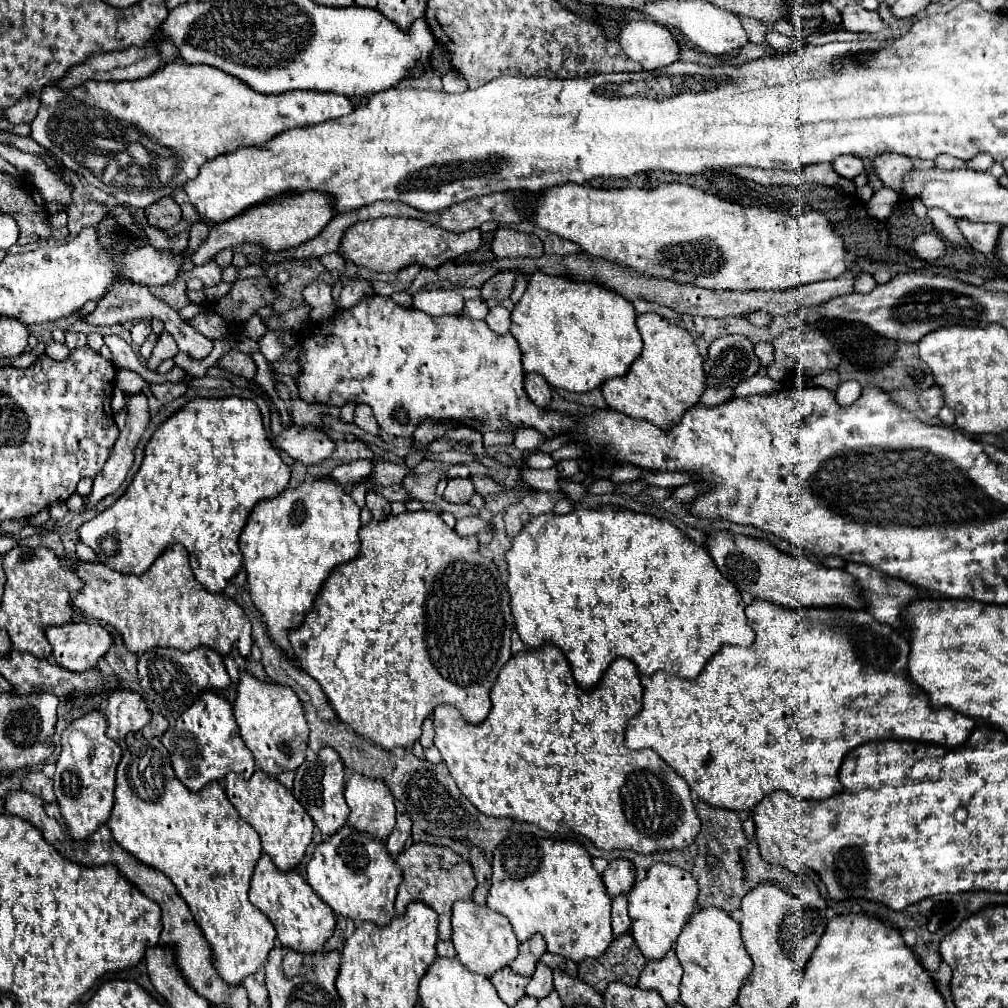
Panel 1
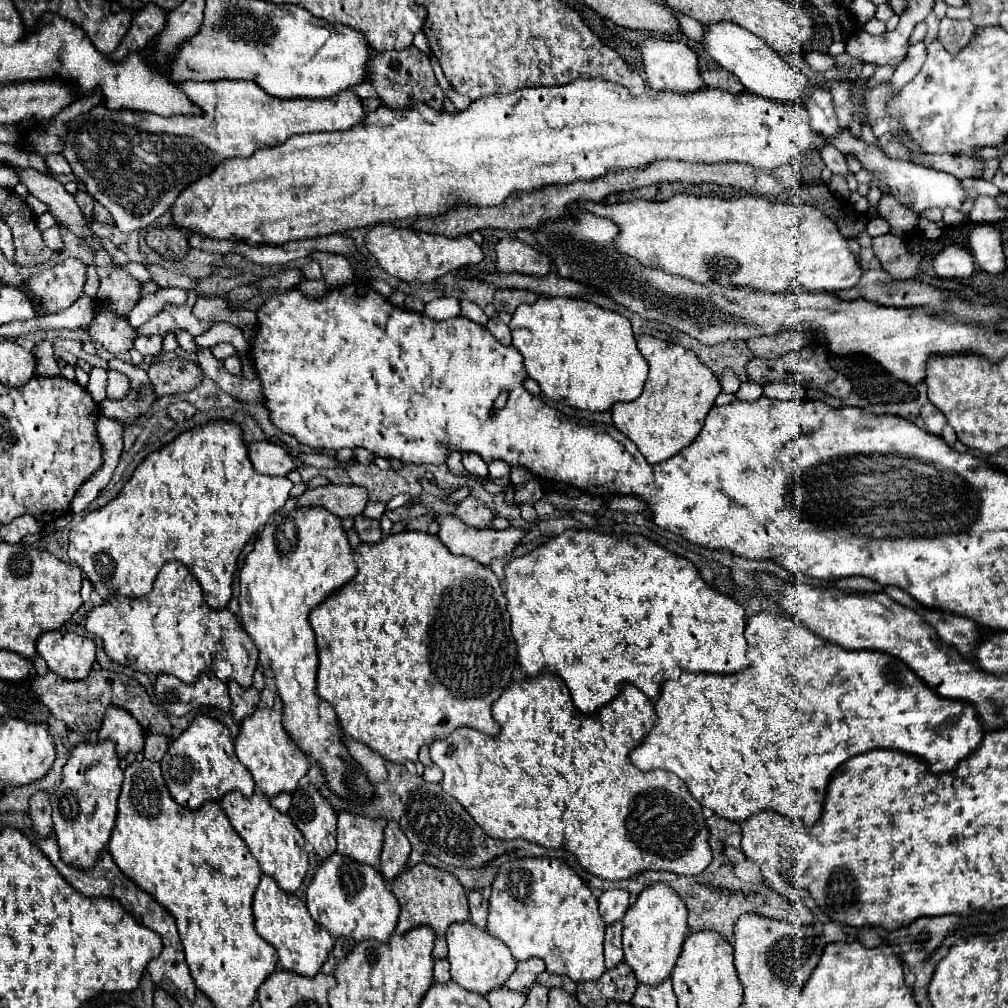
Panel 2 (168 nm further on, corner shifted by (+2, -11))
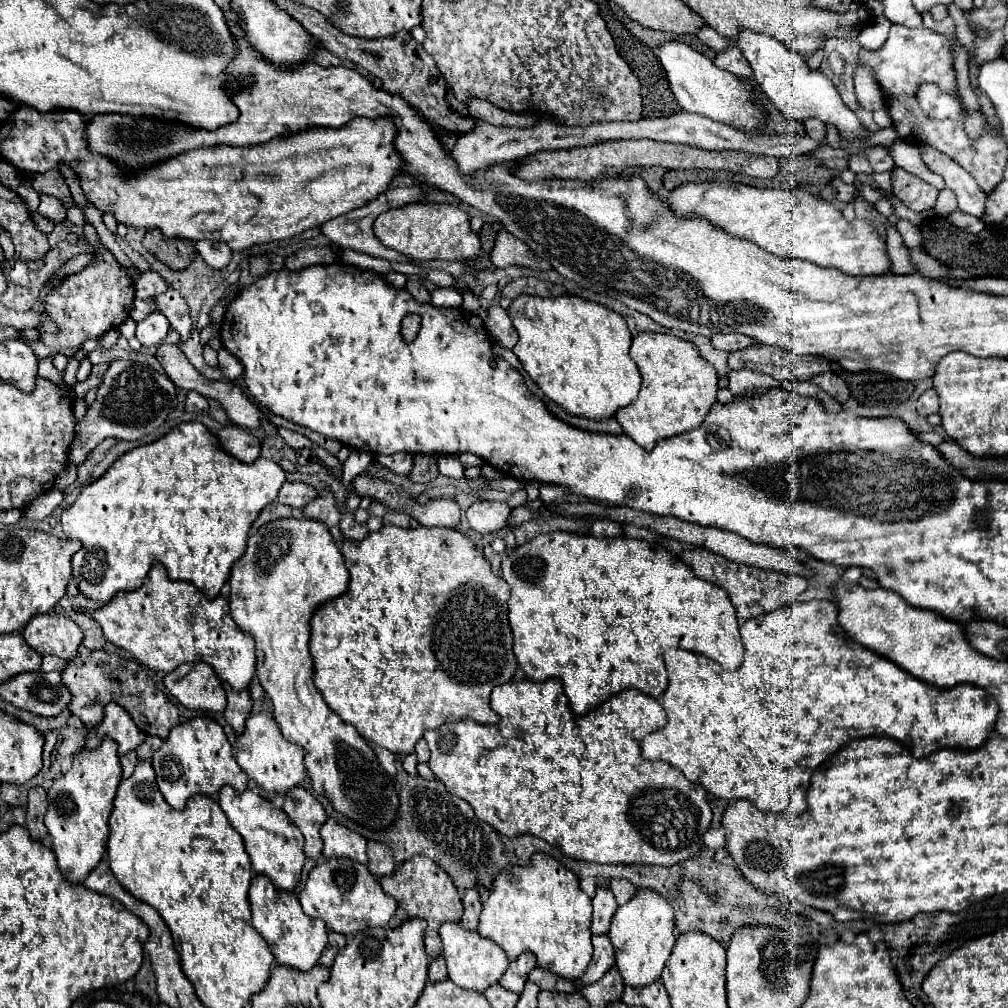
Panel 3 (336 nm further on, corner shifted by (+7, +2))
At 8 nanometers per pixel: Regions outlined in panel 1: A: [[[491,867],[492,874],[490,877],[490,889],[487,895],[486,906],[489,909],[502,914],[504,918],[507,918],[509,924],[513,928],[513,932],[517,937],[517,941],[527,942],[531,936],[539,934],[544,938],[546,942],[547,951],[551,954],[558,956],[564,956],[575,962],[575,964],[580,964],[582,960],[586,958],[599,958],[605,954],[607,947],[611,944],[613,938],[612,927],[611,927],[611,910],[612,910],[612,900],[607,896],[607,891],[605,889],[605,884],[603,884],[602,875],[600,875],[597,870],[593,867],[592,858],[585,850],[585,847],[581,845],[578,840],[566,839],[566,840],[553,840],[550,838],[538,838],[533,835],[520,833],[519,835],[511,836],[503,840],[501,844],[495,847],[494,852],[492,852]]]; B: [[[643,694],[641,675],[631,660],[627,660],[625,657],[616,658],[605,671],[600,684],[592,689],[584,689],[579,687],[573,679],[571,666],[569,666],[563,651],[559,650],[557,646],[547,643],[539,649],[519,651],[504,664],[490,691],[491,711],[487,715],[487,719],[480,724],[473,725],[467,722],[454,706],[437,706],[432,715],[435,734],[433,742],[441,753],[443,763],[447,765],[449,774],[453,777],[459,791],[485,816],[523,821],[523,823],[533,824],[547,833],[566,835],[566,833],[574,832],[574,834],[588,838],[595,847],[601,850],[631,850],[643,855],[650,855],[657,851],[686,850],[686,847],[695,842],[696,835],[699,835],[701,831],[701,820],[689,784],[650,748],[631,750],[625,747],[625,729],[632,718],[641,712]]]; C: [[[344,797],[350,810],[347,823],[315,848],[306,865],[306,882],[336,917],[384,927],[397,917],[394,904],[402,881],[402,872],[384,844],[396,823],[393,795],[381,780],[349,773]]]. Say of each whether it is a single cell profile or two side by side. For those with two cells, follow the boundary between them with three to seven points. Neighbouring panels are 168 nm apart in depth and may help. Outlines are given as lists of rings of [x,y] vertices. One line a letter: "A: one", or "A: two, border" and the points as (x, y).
A: one
B: one
C: two, border (347, 823), (363, 831), (373, 839), (379, 839), (383, 843)

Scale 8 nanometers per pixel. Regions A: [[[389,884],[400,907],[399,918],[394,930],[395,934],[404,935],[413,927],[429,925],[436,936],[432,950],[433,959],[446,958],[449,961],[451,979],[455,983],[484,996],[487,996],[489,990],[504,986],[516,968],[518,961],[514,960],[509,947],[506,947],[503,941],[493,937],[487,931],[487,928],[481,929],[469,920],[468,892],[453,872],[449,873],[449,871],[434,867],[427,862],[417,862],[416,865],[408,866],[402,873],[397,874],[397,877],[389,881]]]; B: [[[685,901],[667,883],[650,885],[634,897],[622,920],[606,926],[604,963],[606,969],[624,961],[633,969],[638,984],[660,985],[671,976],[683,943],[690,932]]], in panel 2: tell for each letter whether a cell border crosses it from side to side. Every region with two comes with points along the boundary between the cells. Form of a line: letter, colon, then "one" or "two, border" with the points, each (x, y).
A: two, border (468, 920), (455, 921), (446, 930), (447, 957)
B: two, border (622, 920), (621, 946), (624, 959)

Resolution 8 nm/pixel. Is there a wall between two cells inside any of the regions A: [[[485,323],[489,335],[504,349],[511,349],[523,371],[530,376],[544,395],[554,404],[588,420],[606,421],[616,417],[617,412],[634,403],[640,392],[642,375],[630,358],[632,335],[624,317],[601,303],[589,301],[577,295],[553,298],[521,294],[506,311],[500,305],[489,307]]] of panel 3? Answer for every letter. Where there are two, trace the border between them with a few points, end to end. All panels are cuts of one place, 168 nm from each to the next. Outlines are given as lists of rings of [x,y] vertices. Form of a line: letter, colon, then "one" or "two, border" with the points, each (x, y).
A: two, border (507, 311), (507, 315), (517, 332), (517, 341), (511, 349)

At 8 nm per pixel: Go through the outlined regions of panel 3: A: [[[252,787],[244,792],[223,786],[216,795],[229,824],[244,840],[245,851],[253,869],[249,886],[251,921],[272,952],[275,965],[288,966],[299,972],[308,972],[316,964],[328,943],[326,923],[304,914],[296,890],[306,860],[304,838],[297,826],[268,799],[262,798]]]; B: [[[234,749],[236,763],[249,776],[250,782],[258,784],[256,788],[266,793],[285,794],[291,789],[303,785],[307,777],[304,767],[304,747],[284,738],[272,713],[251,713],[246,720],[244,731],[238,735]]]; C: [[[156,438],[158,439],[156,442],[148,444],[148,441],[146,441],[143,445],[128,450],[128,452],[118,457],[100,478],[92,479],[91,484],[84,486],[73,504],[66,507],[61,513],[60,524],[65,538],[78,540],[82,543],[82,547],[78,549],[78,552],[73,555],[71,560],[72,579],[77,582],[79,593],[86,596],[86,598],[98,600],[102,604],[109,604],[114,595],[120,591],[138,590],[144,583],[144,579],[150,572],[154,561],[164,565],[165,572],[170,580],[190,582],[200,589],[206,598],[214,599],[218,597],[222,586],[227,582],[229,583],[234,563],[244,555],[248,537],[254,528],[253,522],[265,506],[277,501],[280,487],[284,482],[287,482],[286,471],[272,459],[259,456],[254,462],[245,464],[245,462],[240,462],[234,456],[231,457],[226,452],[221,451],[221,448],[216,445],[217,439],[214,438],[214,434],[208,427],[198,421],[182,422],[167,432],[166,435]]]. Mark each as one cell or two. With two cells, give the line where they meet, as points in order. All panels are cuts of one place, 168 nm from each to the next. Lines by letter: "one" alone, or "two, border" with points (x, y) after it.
A: two, border (254, 874), (264, 875), (280, 890), (295, 892)
B: one
C: one

